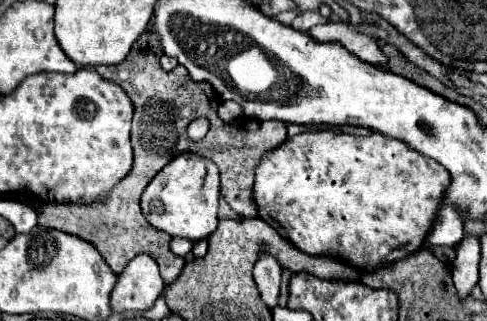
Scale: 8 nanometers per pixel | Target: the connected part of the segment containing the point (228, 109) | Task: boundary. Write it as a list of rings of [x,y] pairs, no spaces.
[[[221,102],[219,104],[219,110],[217,110],[219,118],[225,120],[225,122],[233,122],[241,116],[241,106],[235,104],[235,102]]]

